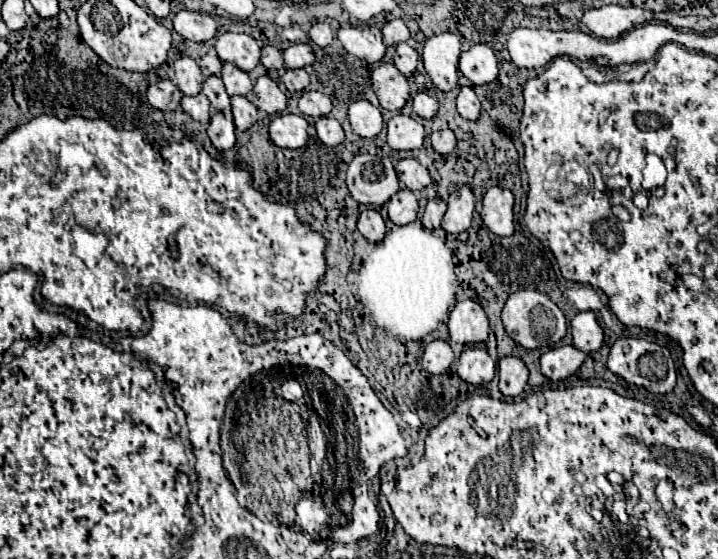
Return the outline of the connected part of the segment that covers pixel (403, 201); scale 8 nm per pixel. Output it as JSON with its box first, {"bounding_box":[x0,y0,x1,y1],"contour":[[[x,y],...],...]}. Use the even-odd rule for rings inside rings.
{"bounding_box":[388,190,418,226],"contour":[[[398,190],[390,202],[388,202],[388,218],[398,224],[398,226],[404,226],[404,224],[410,224],[416,220],[416,214],[418,214],[418,202],[412,194],[412,190]]]}

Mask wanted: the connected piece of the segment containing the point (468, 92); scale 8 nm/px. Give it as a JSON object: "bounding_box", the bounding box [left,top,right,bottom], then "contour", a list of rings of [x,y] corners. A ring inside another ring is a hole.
{"bounding_box":[458,86,480,120],"contour":[[[468,86],[460,88],[460,94],[458,94],[458,112],[466,120],[478,120],[478,116],[480,116],[480,100],[474,94],[474,90],[468,88]]]}

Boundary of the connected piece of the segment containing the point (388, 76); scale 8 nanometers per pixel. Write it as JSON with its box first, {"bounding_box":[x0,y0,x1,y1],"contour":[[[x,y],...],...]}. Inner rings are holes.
{"bounding_box":[372,64,410,112],"contour":[[[380,64],[372,70],[372,90],[384,110],[398,112],[410,98],[408,80],[394,64]]]}

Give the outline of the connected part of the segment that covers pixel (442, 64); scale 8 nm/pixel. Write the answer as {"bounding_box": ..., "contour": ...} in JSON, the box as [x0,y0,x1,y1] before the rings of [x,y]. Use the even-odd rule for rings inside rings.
{"bounding_box":[424,32,460,92],"contour":[[[450,32],[436,34],[424,42],[424,68],[438,90],[450,92],[458,86],[458,56],[460,40]]]}

